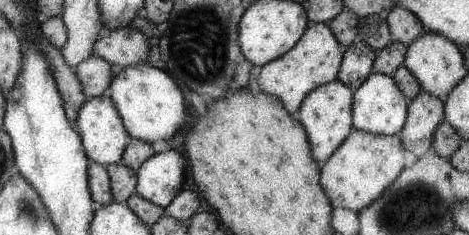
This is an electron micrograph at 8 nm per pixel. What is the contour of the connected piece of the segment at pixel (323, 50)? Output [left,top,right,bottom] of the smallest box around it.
[256,22,346,115]

